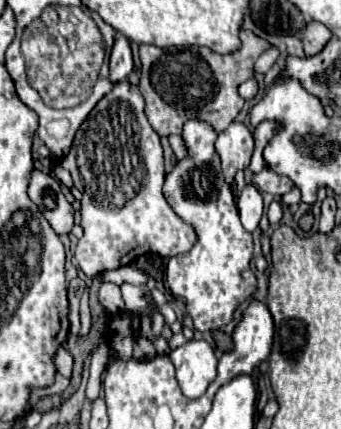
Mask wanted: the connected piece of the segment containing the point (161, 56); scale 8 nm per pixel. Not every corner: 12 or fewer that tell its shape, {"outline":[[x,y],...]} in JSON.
{"outline":[[271,44],[141,46],[139,90],[159,136],[189,118],[225,130]]}

